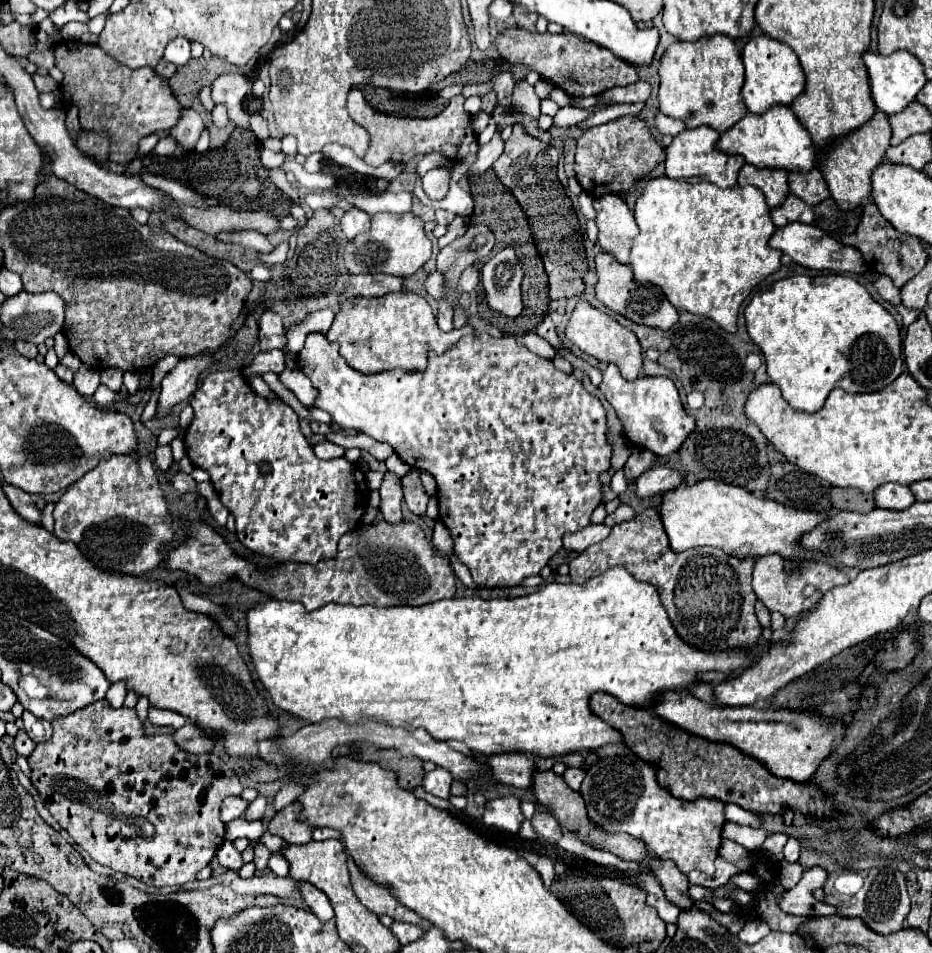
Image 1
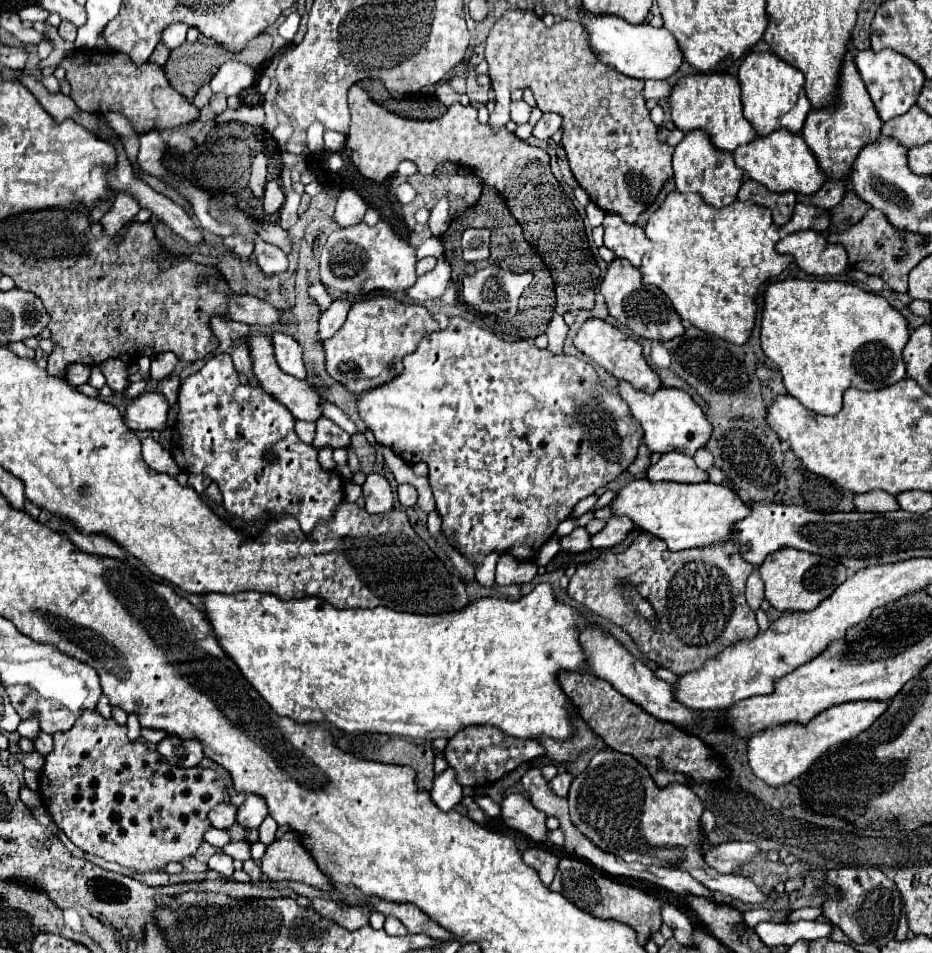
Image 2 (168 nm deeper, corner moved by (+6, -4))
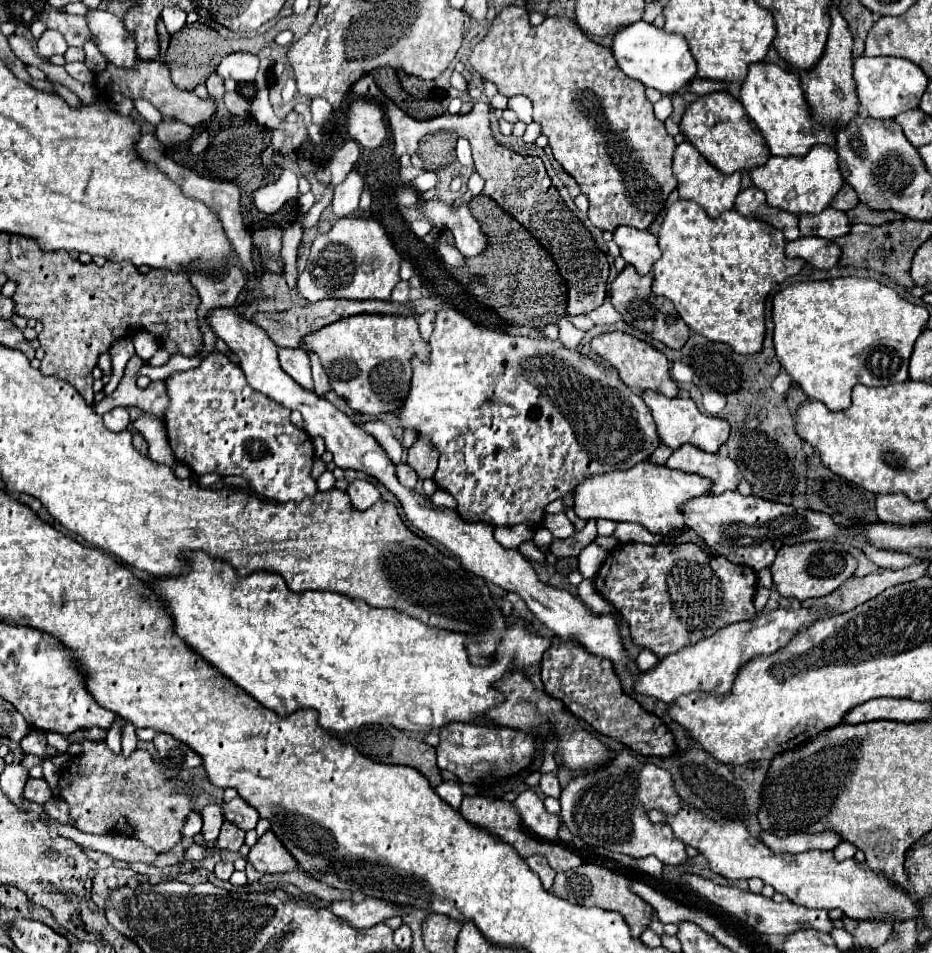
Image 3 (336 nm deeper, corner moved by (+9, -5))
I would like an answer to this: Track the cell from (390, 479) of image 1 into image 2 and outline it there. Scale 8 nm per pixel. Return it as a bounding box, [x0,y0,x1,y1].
[362,474,394,514]

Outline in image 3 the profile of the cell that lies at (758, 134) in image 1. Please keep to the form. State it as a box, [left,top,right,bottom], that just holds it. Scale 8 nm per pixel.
[749,145,843,215]

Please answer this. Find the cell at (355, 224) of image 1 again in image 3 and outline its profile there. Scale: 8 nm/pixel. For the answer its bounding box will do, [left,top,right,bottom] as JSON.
[333,171,363,217]

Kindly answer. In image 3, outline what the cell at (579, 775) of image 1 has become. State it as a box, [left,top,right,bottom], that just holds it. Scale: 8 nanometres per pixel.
[539,773,561,799]

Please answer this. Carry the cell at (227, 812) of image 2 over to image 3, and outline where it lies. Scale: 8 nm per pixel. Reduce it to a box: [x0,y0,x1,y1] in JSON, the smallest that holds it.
[201,805,223,843]

